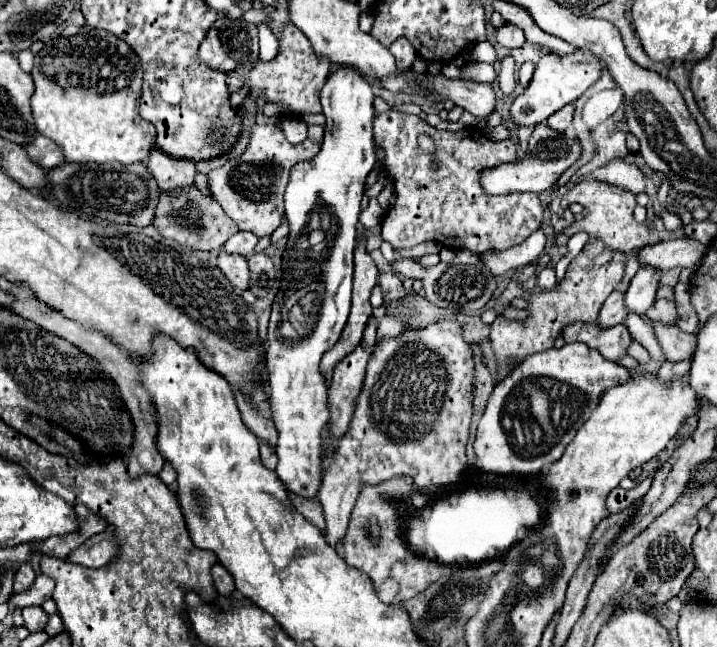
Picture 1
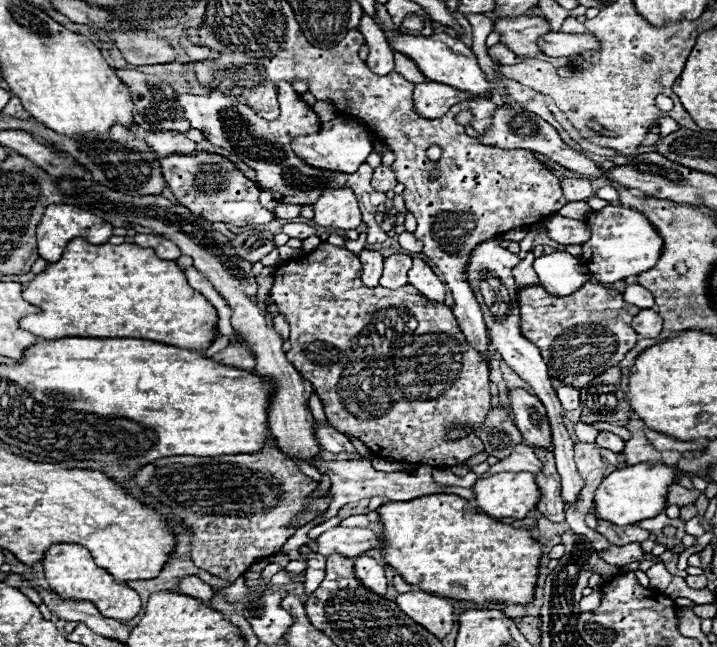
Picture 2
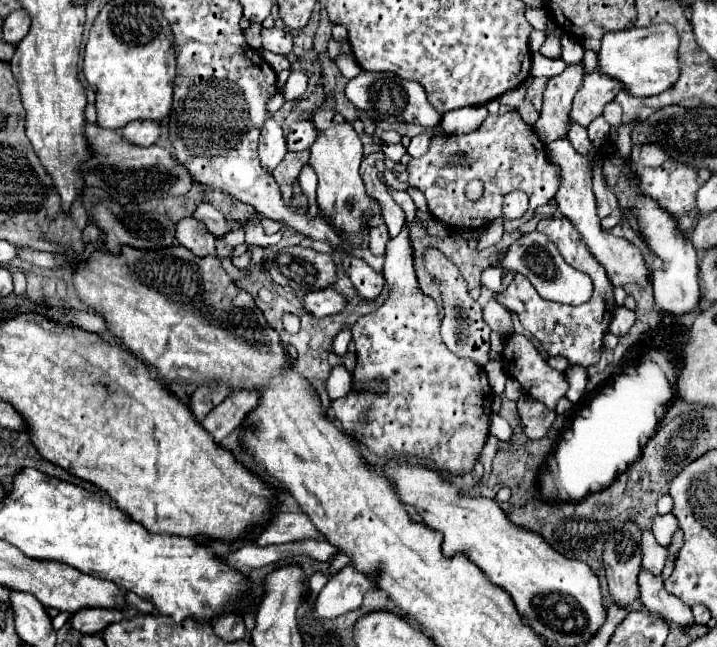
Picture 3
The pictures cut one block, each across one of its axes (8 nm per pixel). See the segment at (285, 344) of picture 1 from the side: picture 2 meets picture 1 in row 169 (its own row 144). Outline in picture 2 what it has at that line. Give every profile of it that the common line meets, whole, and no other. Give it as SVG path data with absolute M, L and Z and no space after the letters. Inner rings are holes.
M334 122L330 126L324 126L320 132L310 134L310 136L300 136L294 138L292 142L294 152L310 166L322 168L322 170L334 170L334 172L344 172L352 174L358 170L360 164L366 162L366 158L372 152L372 142L368 138L368 130L362 124L356 122Z

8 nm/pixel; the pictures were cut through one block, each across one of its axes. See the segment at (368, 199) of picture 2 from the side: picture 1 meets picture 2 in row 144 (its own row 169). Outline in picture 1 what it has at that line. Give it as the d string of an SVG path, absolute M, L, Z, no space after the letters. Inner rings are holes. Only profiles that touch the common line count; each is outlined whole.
M276 122L254 124L252 140L244 156L238 160L228 160L224 166L208 174L212 196L240 230L254 232L258 238L270 236L284 218L284 188L288 184L290 168L300 160L312 158L318 148L320 144L312 140L290 144L282 132L282 126Z

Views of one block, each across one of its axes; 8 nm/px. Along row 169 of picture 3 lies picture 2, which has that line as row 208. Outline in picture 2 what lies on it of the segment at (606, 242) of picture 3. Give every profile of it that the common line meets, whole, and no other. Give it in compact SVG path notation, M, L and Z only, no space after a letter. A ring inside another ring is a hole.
M568 202L556 214L566 216L566 218L574 218L574 220L584 220L588 212L590 212L590 206L586 202Z

